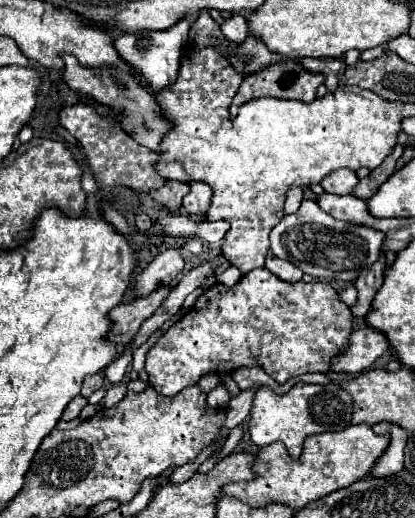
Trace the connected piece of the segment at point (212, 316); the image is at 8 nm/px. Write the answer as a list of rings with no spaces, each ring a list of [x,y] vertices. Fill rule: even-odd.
[[[256,268],[242,276],[234,286],[214,284],[202,296],[198,296],[192,310],[188,310],[174,326],[170,326],[156,344],[148,348],[146,372],[150,386],[164,394],[174,396],[182,388],[198,384],[198,380],[208,374],[230,374],[240,366],[260,366],[278,384],[306,374],[306,372],[330,372],[330,358],[336,356],[346,344],[352,332],[350,308],[338,298],[338,292],[326,282],[284,282],[266,268]]]

